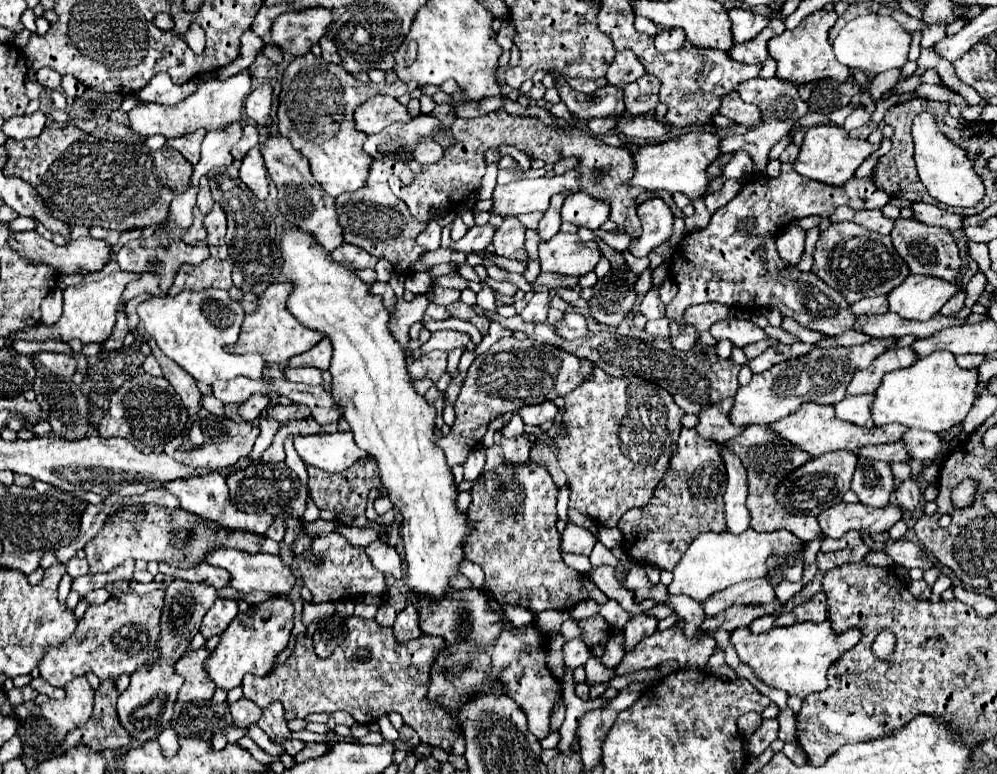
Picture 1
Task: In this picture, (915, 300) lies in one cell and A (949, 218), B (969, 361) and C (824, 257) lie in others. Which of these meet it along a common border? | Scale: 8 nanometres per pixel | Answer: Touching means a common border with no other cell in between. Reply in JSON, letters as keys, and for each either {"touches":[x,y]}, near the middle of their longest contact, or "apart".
{"A":"apart","B":"apart","C":{"touches":[898,285]}}

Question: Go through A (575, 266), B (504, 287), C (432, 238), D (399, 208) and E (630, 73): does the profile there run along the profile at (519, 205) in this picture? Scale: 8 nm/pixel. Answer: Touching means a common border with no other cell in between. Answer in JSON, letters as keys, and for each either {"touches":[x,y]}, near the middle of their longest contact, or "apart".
{"A":"apart","B":"apart","C":"apart","D":"apart","E":"apart"}

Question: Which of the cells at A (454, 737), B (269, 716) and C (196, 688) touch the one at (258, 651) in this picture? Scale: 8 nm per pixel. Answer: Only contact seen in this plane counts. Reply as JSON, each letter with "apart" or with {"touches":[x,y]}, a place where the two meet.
{"A":{"touches":[257,675]},"B":"apart","C":{"touches":[207,673]}}

